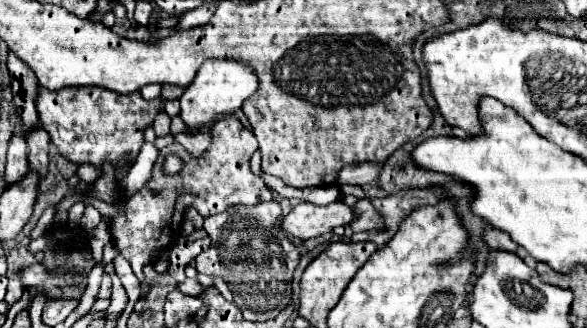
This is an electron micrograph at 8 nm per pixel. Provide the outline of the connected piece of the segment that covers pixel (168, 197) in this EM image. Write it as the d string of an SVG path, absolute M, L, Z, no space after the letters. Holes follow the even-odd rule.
M236 117L216 121L210 131L212 143L200 157L192 157L180 143L172 143L160 149L148 183L136 195L122 197L126 211L110 217L112 241L128 259L140 282L144 281L144 265L154 265L158 253L178 241L186 209L194 207L202 217L210 217L222 213L222 209L230 205L258 205L272 199L268 185L250 171L250 157L258 149L254 133L248 131ZM170 153L182 157L184 161L184 169L176 177L162 173L164 157ZM152 189L156 189L158 195L152 195Z

